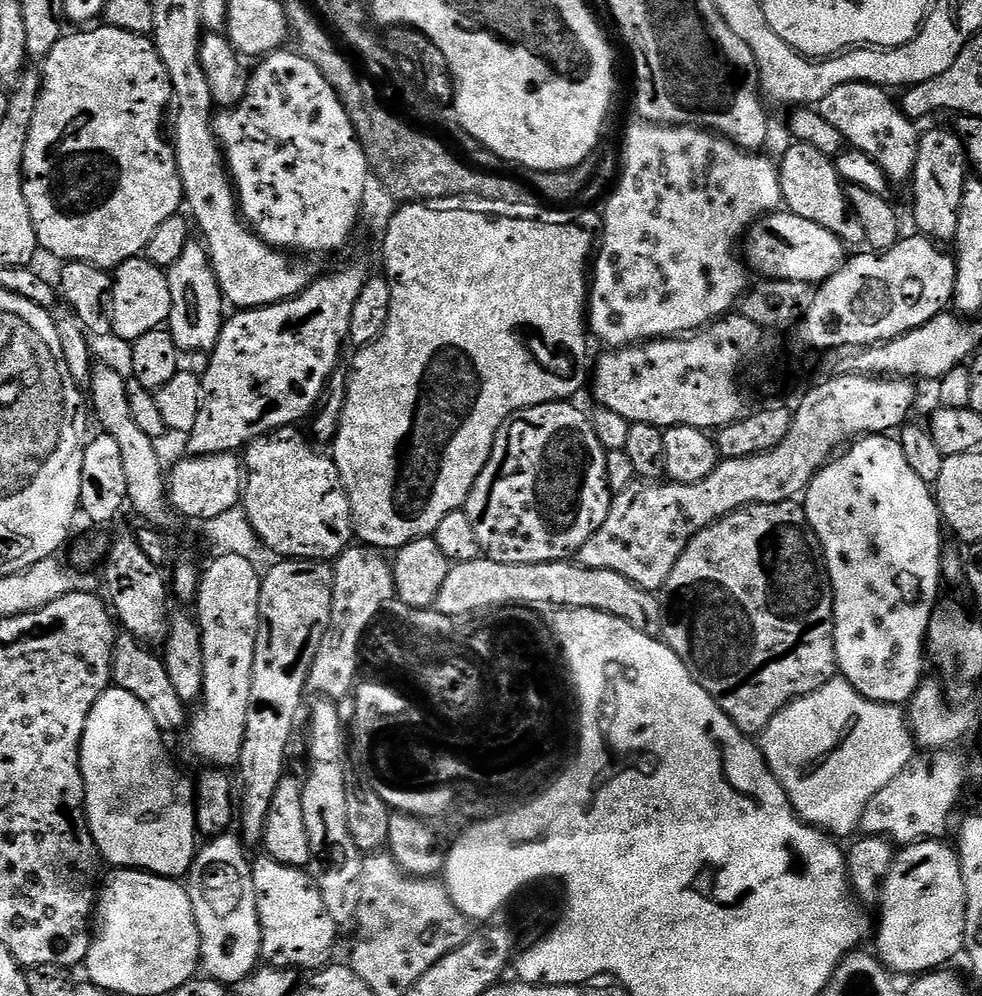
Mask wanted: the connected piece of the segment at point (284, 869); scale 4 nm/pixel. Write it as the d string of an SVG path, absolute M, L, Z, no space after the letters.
M267 854L251 861L260 919L260 955L271 967L319 970L333 959L338 929L316 881L305 869L286 866Z

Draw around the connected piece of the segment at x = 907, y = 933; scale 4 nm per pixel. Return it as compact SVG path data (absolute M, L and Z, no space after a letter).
M921 840L918 844L909 844L901 847L896 853L896 861L890 870L890 874L884 883L884 892L880 895L880 903L878 911L880 911L880 929L875 929L874 940L876 936L876 948L874 947L875 955L878 957L881 964L893 973L912 972L911 974L923 974L926 972L934 972L943 969L956 955L965 951L964 935L966 934L966 886L962 882L962 866L960 865L960 854L955 847L952 848L948 842L940 840Z

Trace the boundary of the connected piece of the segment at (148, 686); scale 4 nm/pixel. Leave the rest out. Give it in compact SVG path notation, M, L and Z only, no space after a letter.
M117 635L116 648L112 651L112 684L122 690L130 690L130 694L150 710L150 718L154 718L161 732L168 734L171 728L183 729L189 723L190 708L182 698L178 698L174 685L170 683L170 674L166 674L163 659L152 652L155 651L135 636Z

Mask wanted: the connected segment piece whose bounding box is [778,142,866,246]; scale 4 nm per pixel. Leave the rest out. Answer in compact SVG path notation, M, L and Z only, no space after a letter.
M794 142L790 150L786 150L784 157L778 161L778 167L784 195L782 204L787 211L798 214L798 218L818 222L818 226L830 230L830 234L834 234L845 246L864 244L866 226L862 226L858 214L852 209L852 203L848 200L848 188L840 179L833 157L822 154L822 150L815 146Z

